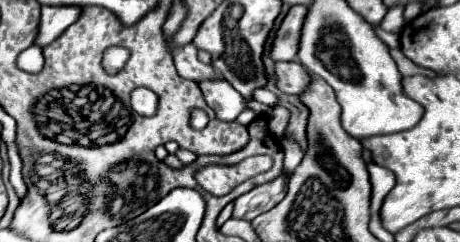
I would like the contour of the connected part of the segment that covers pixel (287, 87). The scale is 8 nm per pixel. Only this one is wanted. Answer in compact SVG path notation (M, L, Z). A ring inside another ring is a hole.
M277 62L275 76L277 88L283 94L301 94L309 84L309 76L305 68L299 66L299 62Z

